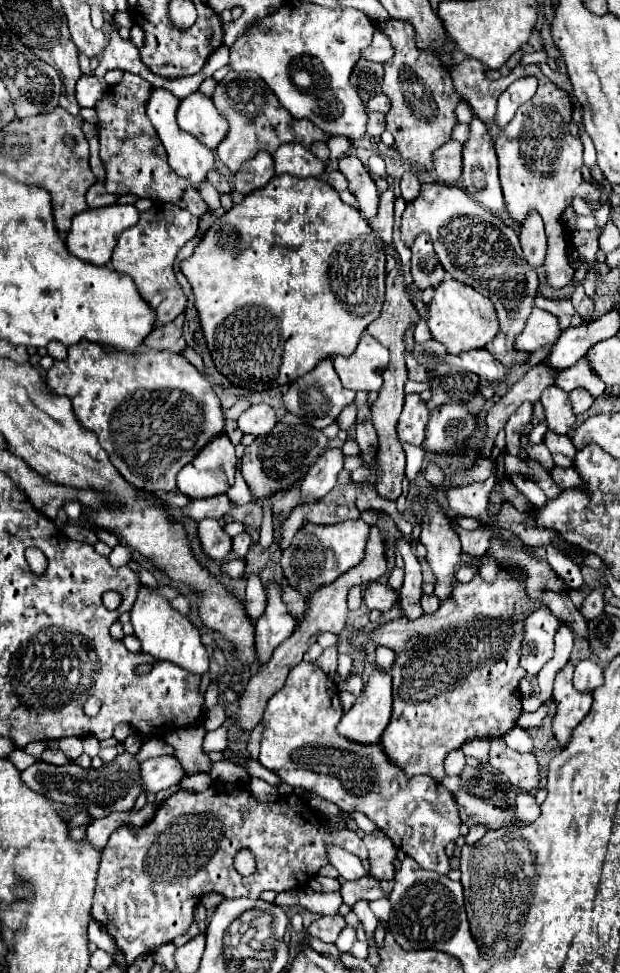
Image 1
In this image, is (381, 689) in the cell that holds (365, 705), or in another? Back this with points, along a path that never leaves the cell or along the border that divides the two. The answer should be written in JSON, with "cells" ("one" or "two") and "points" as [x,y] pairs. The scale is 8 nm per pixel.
{"cells":"one","points":[[374,699]]}

